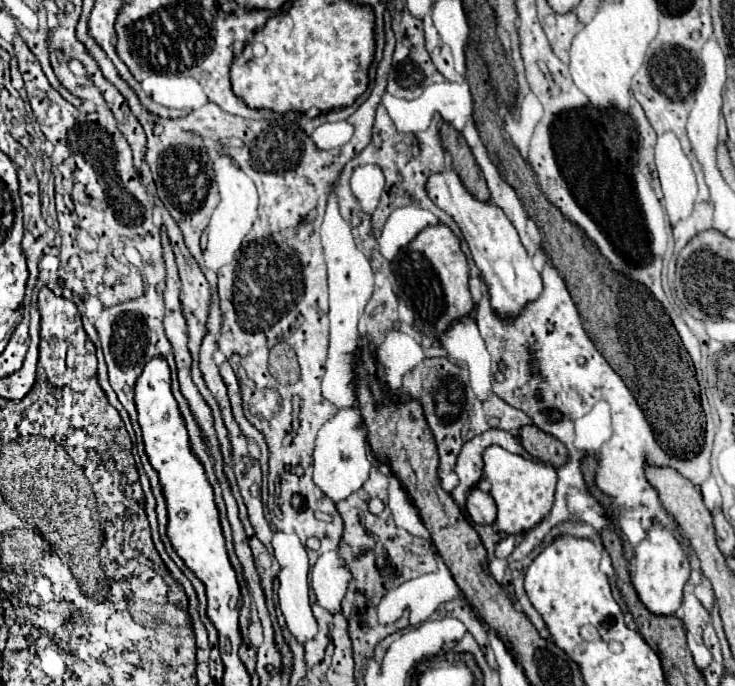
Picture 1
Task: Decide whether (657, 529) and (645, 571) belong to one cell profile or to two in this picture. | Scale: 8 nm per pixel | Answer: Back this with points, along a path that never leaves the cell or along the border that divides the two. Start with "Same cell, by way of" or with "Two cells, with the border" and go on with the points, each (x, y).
Same cell, by way of (663, 549)

